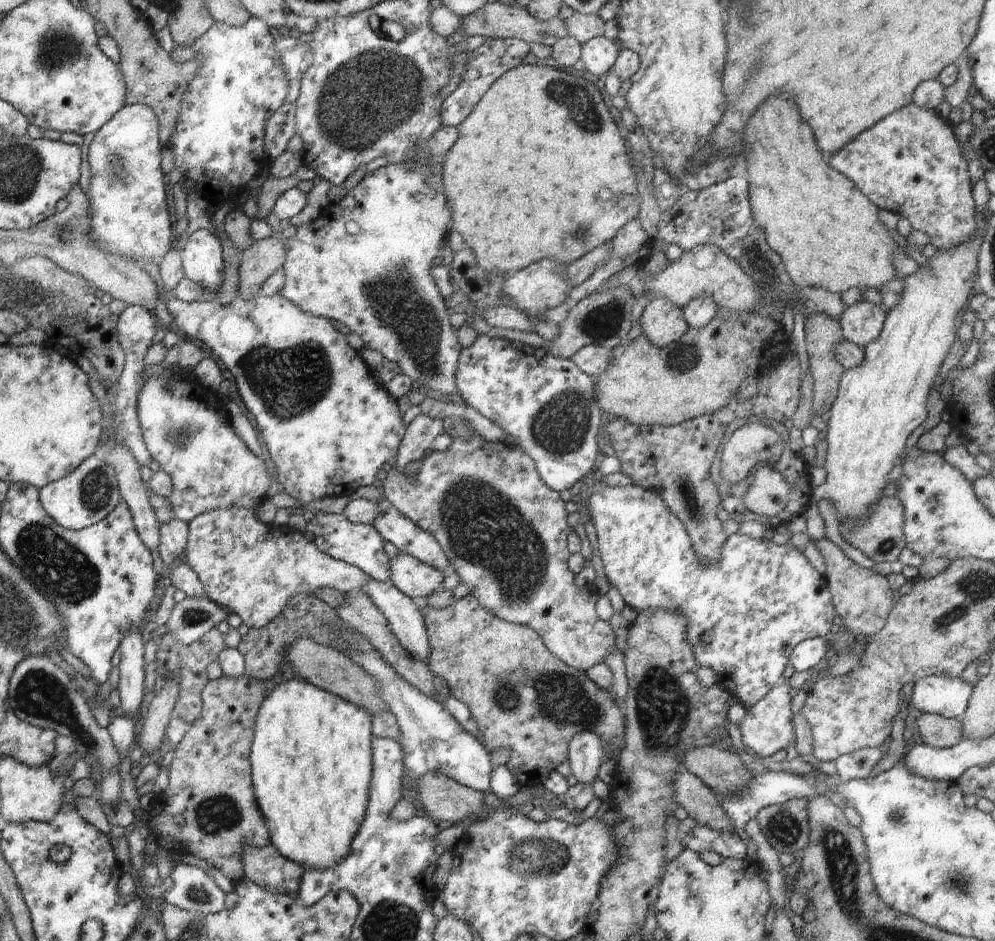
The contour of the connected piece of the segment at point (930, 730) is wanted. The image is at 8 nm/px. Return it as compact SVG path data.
M923 713L916 720L916 725L924 745L946 749L958 745L963 740L960 719L946 719L941 715Z

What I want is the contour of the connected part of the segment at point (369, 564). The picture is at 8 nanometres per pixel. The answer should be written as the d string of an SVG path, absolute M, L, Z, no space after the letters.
M307 514L308 525L302 533L321 552L334 559L360 568L368 577L378 581L389 580L389 559L384 551L384 541L372 525L352 523L342 514Z

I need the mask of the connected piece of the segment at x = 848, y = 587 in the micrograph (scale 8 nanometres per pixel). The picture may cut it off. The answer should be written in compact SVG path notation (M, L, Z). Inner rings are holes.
M830 539L814 541L820 556L824 559L825 578L836 614L844 620L845 628L856 636L870 638L878 634L888 621L890 612L894 609L897 593L890 589L887 576L881 576L872 569L866 569L852 561Z

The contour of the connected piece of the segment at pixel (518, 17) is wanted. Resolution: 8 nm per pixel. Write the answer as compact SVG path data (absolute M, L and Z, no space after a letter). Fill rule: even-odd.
M498 1L494 4L486 4L480 11L462 19L460 26L455 30L458 34L470 36L485 36L486 39L519 39L526 43L537 43L540 45L554 46L561 38L566 38L569 32L565 21L560 17L550 18L548 21L538 21L524 8L515 6L506 6Z

